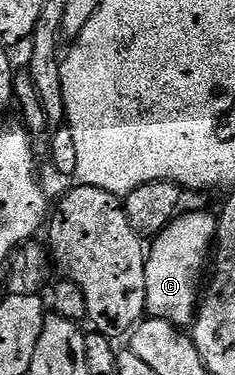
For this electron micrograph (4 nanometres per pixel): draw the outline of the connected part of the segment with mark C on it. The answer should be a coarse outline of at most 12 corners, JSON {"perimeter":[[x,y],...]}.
{"perimeter":[[186,211],[146,257],[147,314],[192,325],[218,223]]}

